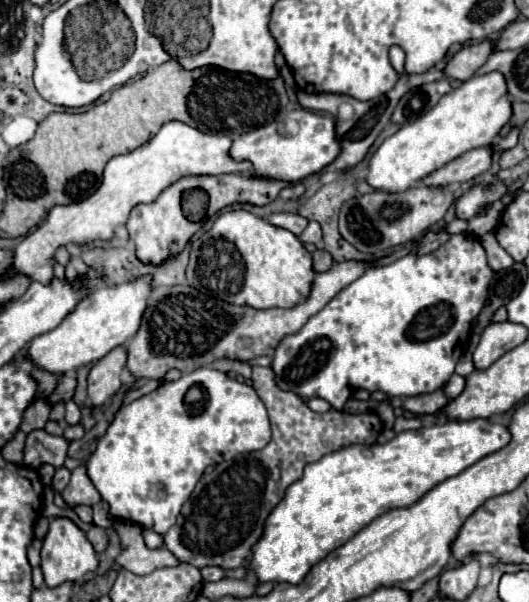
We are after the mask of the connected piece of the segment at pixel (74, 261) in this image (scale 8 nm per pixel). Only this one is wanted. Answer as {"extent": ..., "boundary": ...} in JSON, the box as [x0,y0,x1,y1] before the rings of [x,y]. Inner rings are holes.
{"extent":[65,256,89,278],"boundary":[[[71,256],[71,260],[67,262],[67,266],[65,266],[65,276],[67,278],[75,278],[77,274],[81,274],[81,272],[87,272],[89,268],[87,268],[87,264],[79,258],[79,256]]]}

